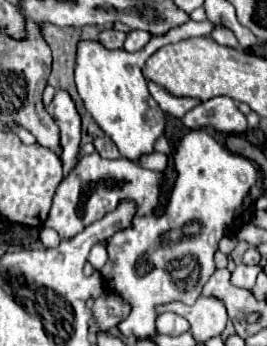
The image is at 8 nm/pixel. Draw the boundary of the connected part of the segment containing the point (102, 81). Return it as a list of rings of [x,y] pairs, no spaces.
[[[188,20],[180,26],[170,28],[166,34],[154,36],[144,48],[128,52],[124,48],[108,50],[98,40],[80,40],[76,52],[76,88],[84,102],[84,108],[92,114],[96,124],[112,138],[120,154],[128,160],[136,160],[146,152],[152,152],[156,138],[164,132],[164,112],[156,106],[154,98],[148,94],[146,78],[142,74],[144,62],[164,44],[178,42],[188,36],[210,36],[212,22]]]

